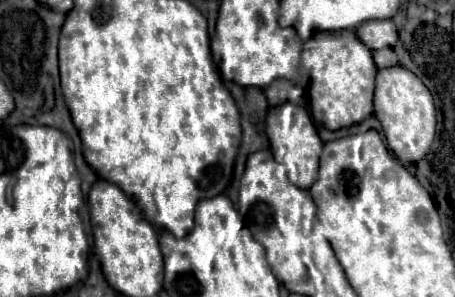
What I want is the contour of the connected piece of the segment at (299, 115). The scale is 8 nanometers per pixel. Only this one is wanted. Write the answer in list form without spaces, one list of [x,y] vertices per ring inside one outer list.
[[[282,103],[282,105],[272,107],[268,111],[268,117],[266,117],[266,135],[270,139],[270,145],[286,147],[286,159],[284,161],[296,165],[296,169],[298,169],[296,185],[300,189],[310,189],[310,185],[314,183],[314,179],[318,175],[318,159],[322,153],[322,141],[316,133],[316,127],[314,127],[306,107],[300,107],[294,103]]]

